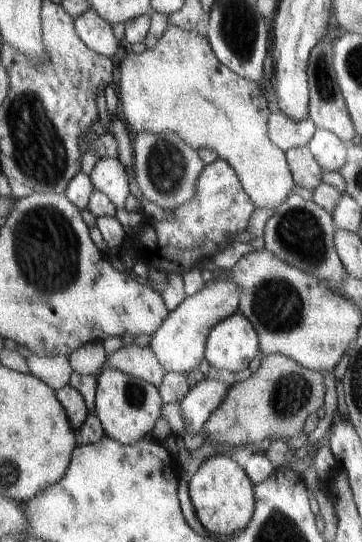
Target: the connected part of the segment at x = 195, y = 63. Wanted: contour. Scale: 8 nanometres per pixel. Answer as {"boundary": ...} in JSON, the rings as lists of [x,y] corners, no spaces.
{"boundary":[[[169,24],[155,48],[146,49],[140,55],[130,51],[124,55],[119,65],[120,79],[117,85],[117,97],[123,107],[123,121],[134,136],[142,132],[164,134],[165,131],[171,131],[197,150],[208,148],[216,152],[218,158],[231,163],[257,209],[277,210],[292,195],[296,184],[286,152],[273,143],[269,136],[270,112],[267,99],[255,82],[240,77],[221,63],[207,37],[200,34]]]}

